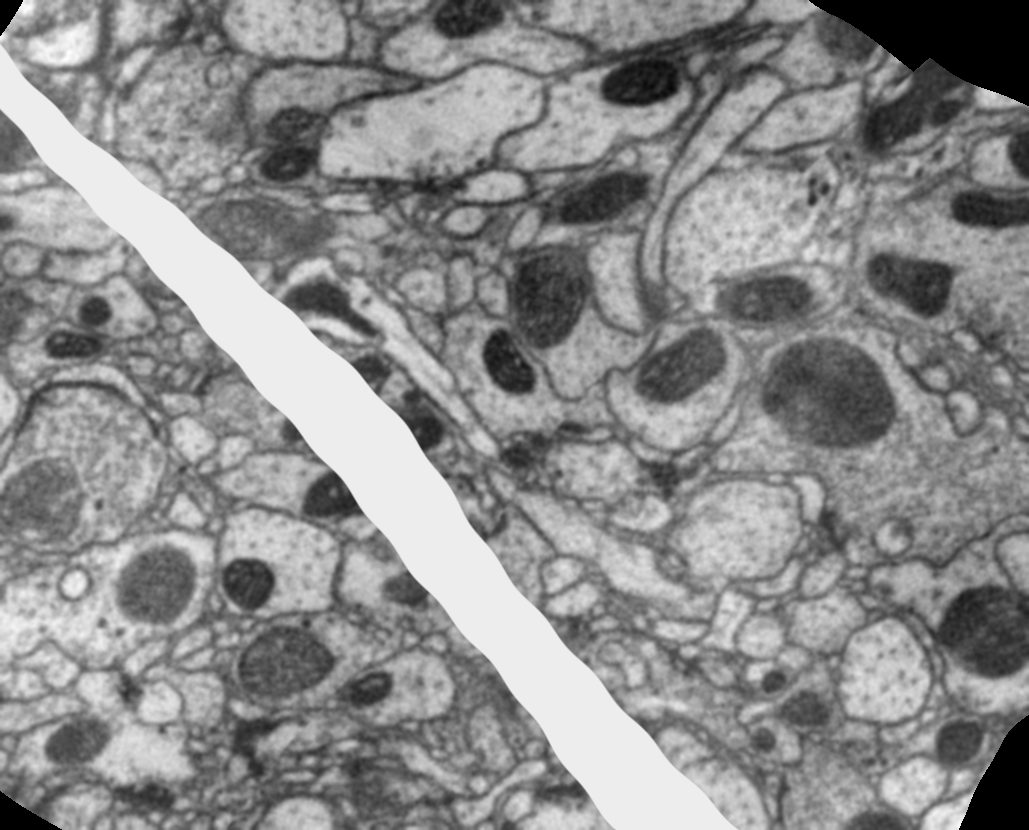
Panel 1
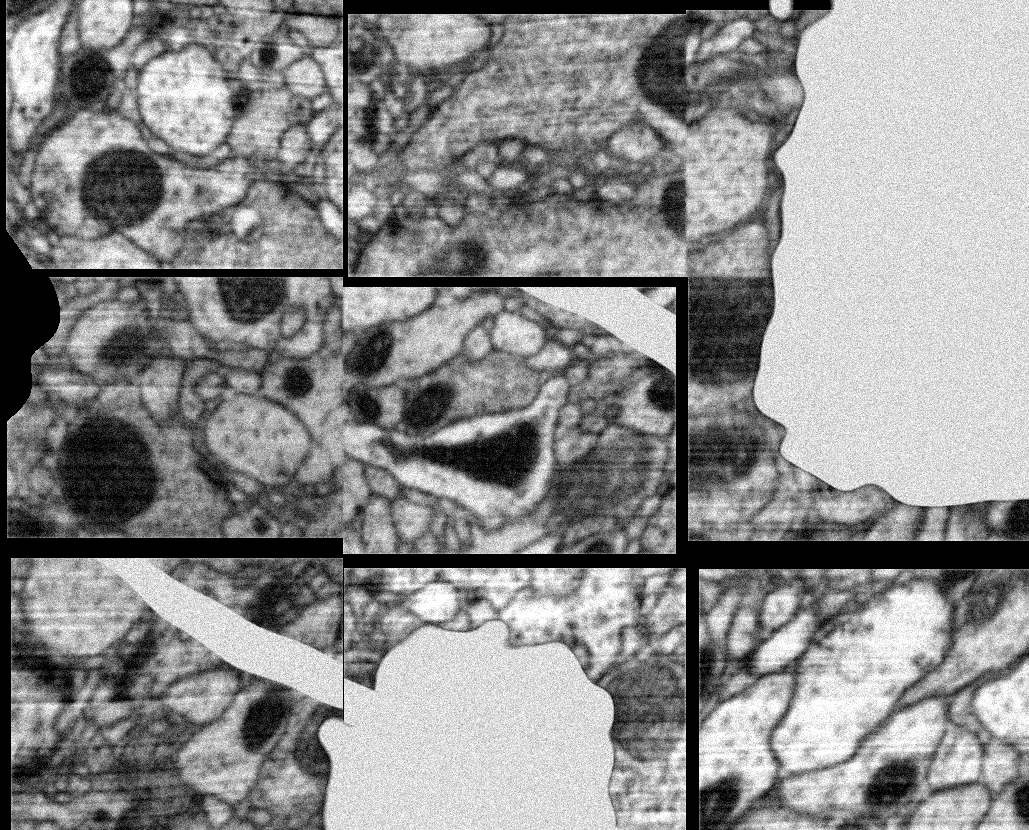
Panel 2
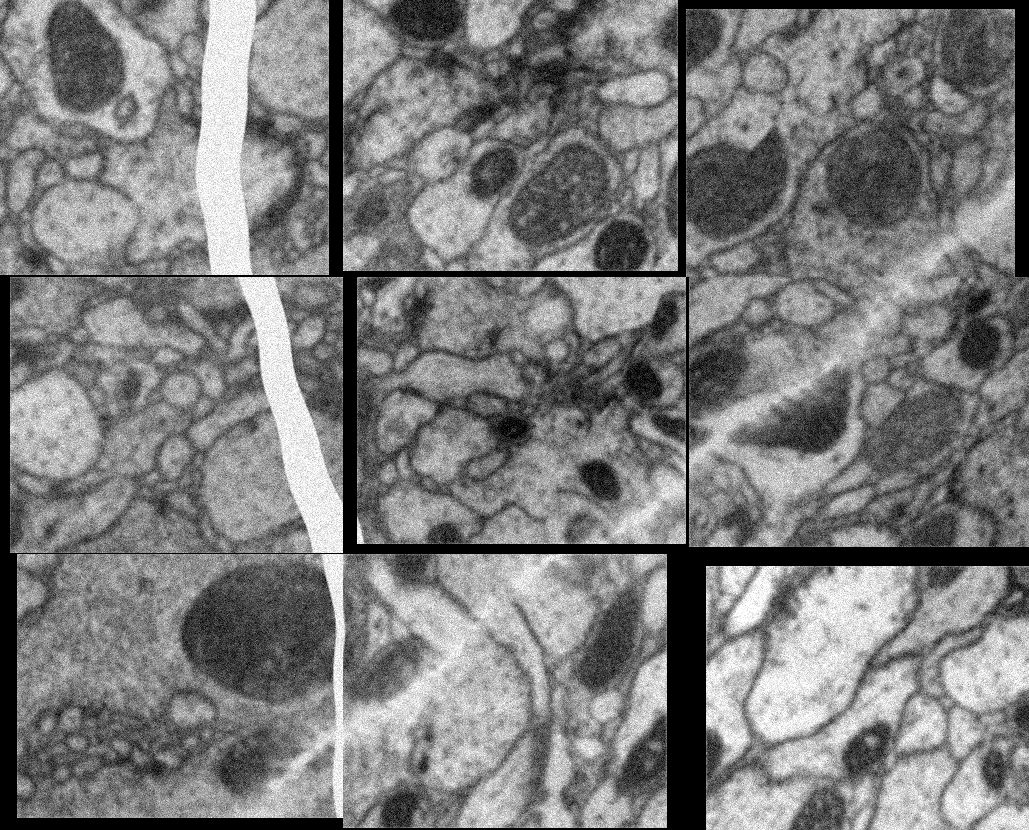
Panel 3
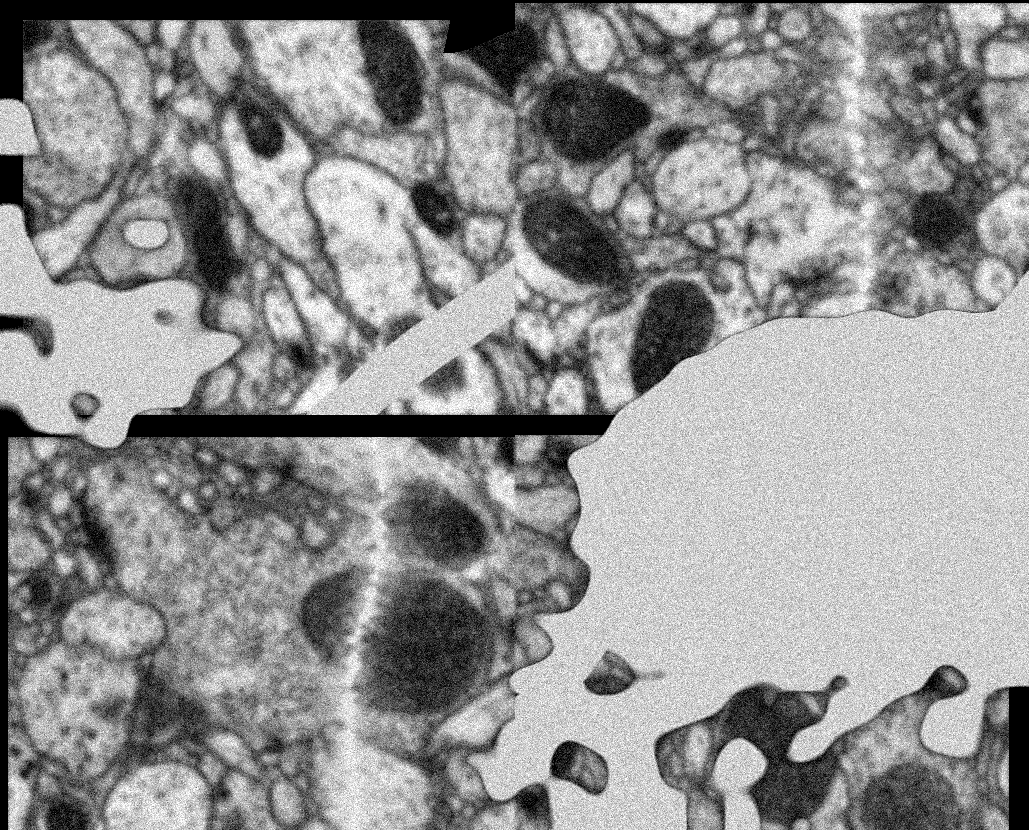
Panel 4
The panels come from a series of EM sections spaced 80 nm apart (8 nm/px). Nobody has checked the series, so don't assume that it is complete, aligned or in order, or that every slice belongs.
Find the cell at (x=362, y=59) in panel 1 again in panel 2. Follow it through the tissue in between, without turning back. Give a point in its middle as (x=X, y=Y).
(x=961, y=709)

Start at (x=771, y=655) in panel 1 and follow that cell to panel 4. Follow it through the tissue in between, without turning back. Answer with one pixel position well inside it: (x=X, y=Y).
(x=796, y=24)

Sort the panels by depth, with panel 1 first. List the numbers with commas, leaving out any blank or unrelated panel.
1, 2, 3, 4

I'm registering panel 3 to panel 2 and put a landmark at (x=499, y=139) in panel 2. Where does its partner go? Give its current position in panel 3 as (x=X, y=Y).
(x=62, y=700)

